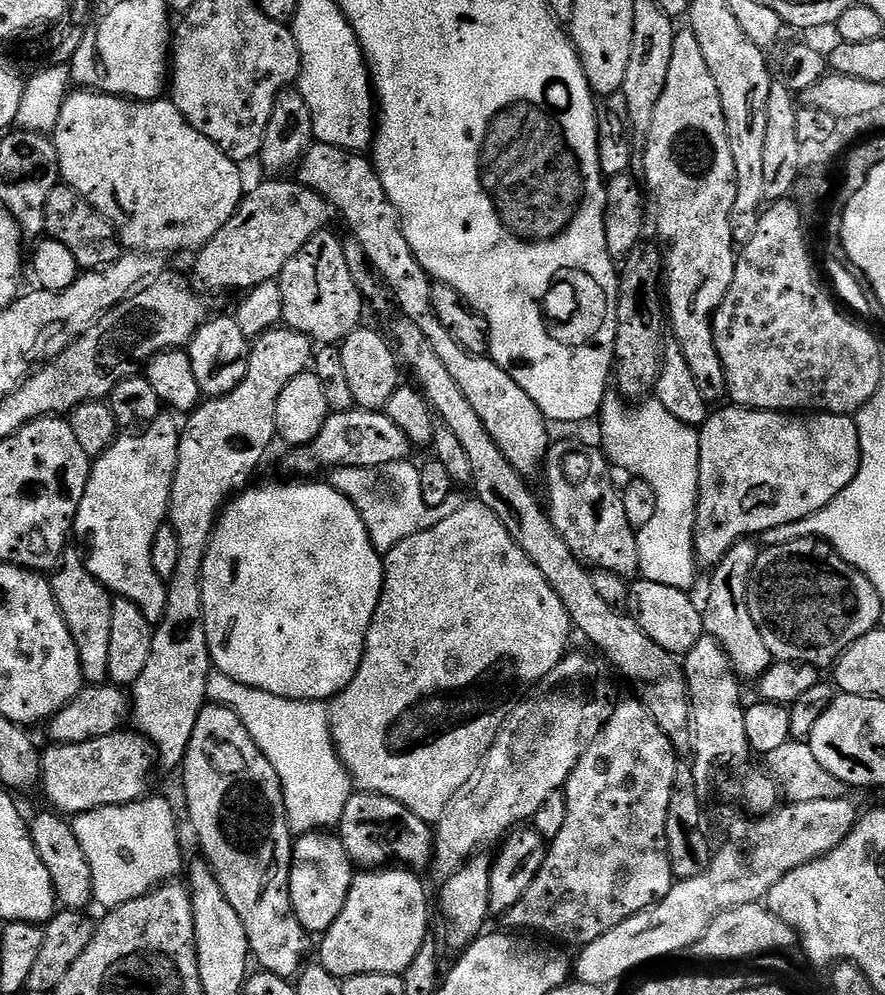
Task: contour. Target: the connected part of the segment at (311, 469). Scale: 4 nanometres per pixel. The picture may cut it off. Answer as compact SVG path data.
M353 410L351 412L334 412L329 415L328 421L324 423L324 429L322 429L322 431L318 434L318 438L314 438L308 444L301 444L299 446L293 447L291 451L289 451L292 453L290 453L289 456L285 458L284 464L289 468L290 471L297 472L297 474L300 475L297 477L300 478L315 477L312 475L314 475L315 472L319 470L319 468L328 468L327 470L335 470L338 468L371 468L373 470L380 470L389 464L397 464L399 460L408 460L410 456L410 454L408 454L408 451L413 451L413 448L414 445L408 441L406 434L402 434L402 430L398 430L398 426L394 426L394 422L390 422L390 418L384 415L383 411L365 412L363 410Z

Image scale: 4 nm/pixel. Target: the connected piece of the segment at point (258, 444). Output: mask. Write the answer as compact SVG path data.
M287 326L272 328L269 332L255 337L248 353L246 378L242 378L242 382L238 382L238 386L234 386L230 394L214 396L200 402L185 419L188 421L183 421L178 446L178 466L172 479L167 518L174 534L178 534L178 566L172 579L167 581L166 610L152 634L150 659L142 669L142 678L130 685L131 723L135 731L148 741L159 767L161 764L164 768L179 769L183 765L186 750L190 746L190 734L194 734L198 714L208 700L206 678L214 669L206 642L200 579L208 543L211 542L212 532L216 529L216 521L220 519L221 511L229 499L249 487L248 479L255 474L256 467L271 450L272 443L277 443L278 398L282 395L282 390L286 390L286 382L290 382L290 378L298 378L298 374L309 371L313 359L314 345L307 336Z

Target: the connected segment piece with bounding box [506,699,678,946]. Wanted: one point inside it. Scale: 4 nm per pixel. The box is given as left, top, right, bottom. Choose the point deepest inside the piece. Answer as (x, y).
(610, 861)

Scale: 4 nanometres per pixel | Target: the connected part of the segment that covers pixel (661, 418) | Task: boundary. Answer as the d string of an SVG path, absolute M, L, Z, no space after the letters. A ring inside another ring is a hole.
M619 394L605 396L598 413L599 443L609 465L616 467L617 464L630 475L645 480L648 483L647 491L654 494L654 515L636 533L639 575L650 582L691 589L698 571L692 535L700 493L700 437L697 429L691 428L686 422L678 422L678 418L674 418L674 414L670 414L670 410L666 410L666 406L659 404L655 398L637 403L640 405L636 412L631 412L624 404L627 404L625 397Z

